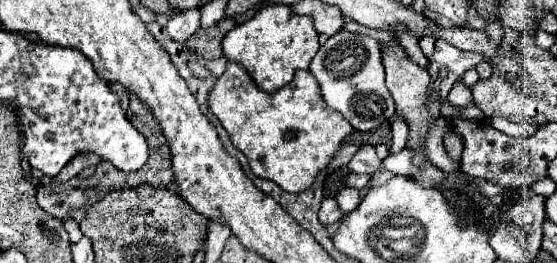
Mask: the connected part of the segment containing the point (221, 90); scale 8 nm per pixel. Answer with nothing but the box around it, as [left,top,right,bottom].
[209,61,351,193]

